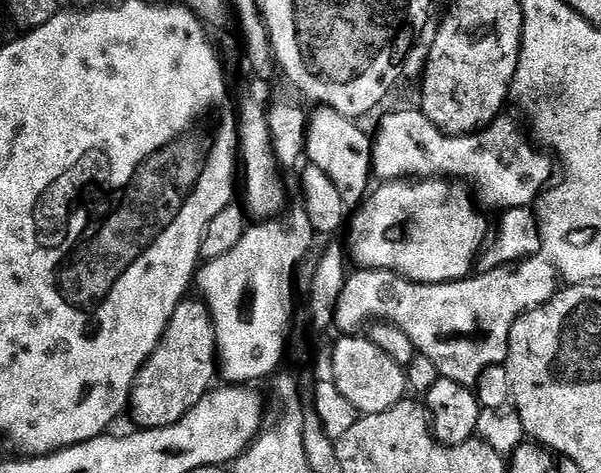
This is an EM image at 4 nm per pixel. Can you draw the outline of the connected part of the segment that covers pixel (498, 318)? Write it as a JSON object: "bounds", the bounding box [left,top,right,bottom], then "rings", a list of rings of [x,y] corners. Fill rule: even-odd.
{"bounds":[335,255,558,387],"rings":[[[541,255],[442,285],[408,281],[392,269],[358,268],[345,280],[335,325],[342,334],[353,335],[357,325],[394,321],[407,331],[418,354],[431,359],[441,377],[473,387],[487,367],[508,362],[511,327],[522,313],[547,303],[558,292],[557,269]]]}

